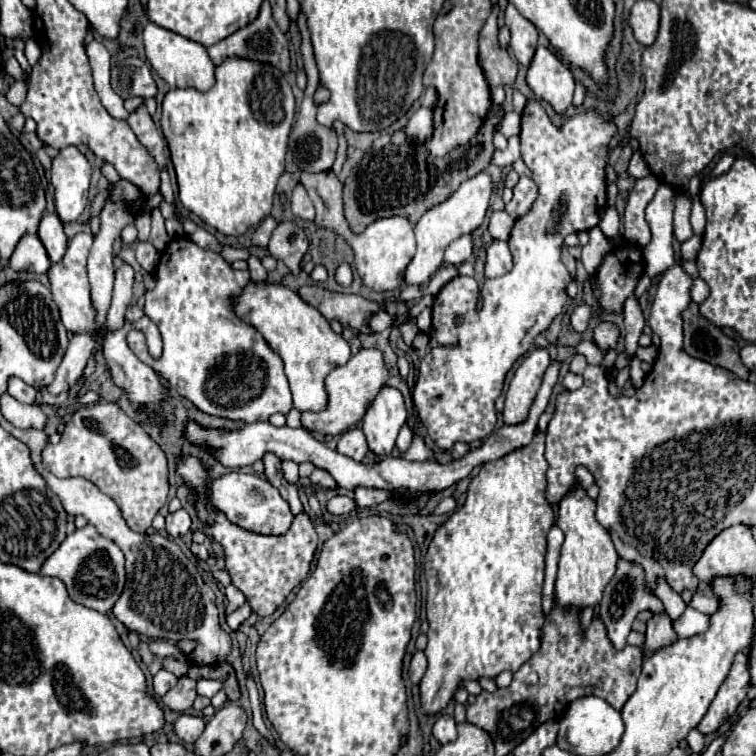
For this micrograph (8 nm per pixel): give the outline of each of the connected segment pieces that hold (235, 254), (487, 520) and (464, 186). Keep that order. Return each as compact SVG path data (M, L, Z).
M223 247L223 259L233 263L237 259L249 259L249 251L247 249L233 249L233 247Z
M535 431L529 445L519 447L505 457L485 463L467 487L465 503L435 531L425 553L427 577L427 621L429 643L425 655L429 667L421 679L421 705L427 715L447 707L463 679L495 677L501 671L517 671L541 647L541 627L545 621L541 609L541 589L545 577L547 533L555 523L555 513L545 499L547 461L543 457L545 433Z
M487 171L477 173L475 177L463 181L459 189L441 205L429 209L421 221L415 225L415 239L417 239L417 253L405 271L405 281L409 285L425 285L433 273L437 273L443 265L443 253L455 239L473 233L485 221L489 209L489 197L493 191L493 179Z

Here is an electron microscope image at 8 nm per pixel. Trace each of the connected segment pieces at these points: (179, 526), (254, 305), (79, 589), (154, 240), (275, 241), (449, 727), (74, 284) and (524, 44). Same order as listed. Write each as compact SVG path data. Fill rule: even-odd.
M185 509L175 511L175 513L169 513L169 515L165 517L165 531L167 531L173 539L183 537L185 533L189 533L189 529L191 529L191 519L189 519L189 515L187 515Z
M249 283L237 303L235 303L235 313L245 321L251 323L271 345L273 351L277 351L285 363L285 375L291 385L293 393L293 405L299 411L321 411L327 405L327 393L323 379L327 377L329 371L333 371L339 365L345 365L351 357L349 343L333 333L325 317L317 313L311 305L305 305L301 297L283 287L283 285L253 285Z
M85 525L83 529L75 529L75 533L65 537L59 549L45 559L39 573L61 579L69 591L69 597L75 603L95 609L99 613L109 613L125 585L123 563L125 557L121 549L113 541L101 537L97 529L93 529L93 525Z
M157 209L151 211L151 219L153 219L153 229L151 229L151 235L149 235L149 243L155 249L163 251L171 241L171 237L165 231L165 219L161 217L161 211L157 211Z
M281 221L269 239L269 255L283 261L293 273L299 271L301 259L307 253L309 241L295 221Z
M439 715L435 725L433 725L433 737L439 743L449 743L457 739L457 723L453 715Z
M77 233L63 255L59 263L51 263L47 277L51 283L51 293L53 301L57 303L61 311L61 321L71 333L85 333L93 329L93 305L91 305L91 293L89 293L89 281L87 281L87 255L93 243L91 233Z
M507 5L505 9L505 25L511 29L511 41L509 47L515 55L515 59L529 67L535 47L537 47L537 29L531 21L527 21L513 5Z

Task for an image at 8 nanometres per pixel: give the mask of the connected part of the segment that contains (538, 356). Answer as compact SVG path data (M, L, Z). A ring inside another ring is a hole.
M533 349L525 361L517 367L509 391L505 397L505 409L503 409L503 421L507 425L517 425L525 421L529 413L529 405L533 403L541 379L545 375L545 369L551 365L551 357L547 349Z

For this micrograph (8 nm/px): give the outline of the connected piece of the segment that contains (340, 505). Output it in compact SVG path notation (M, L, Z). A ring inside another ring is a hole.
M335 495L335 497L329 501L327 509L329 509L333 515L351 513L351 511L355 509L355 501L353 501L353 499L349 499L347 495Z

